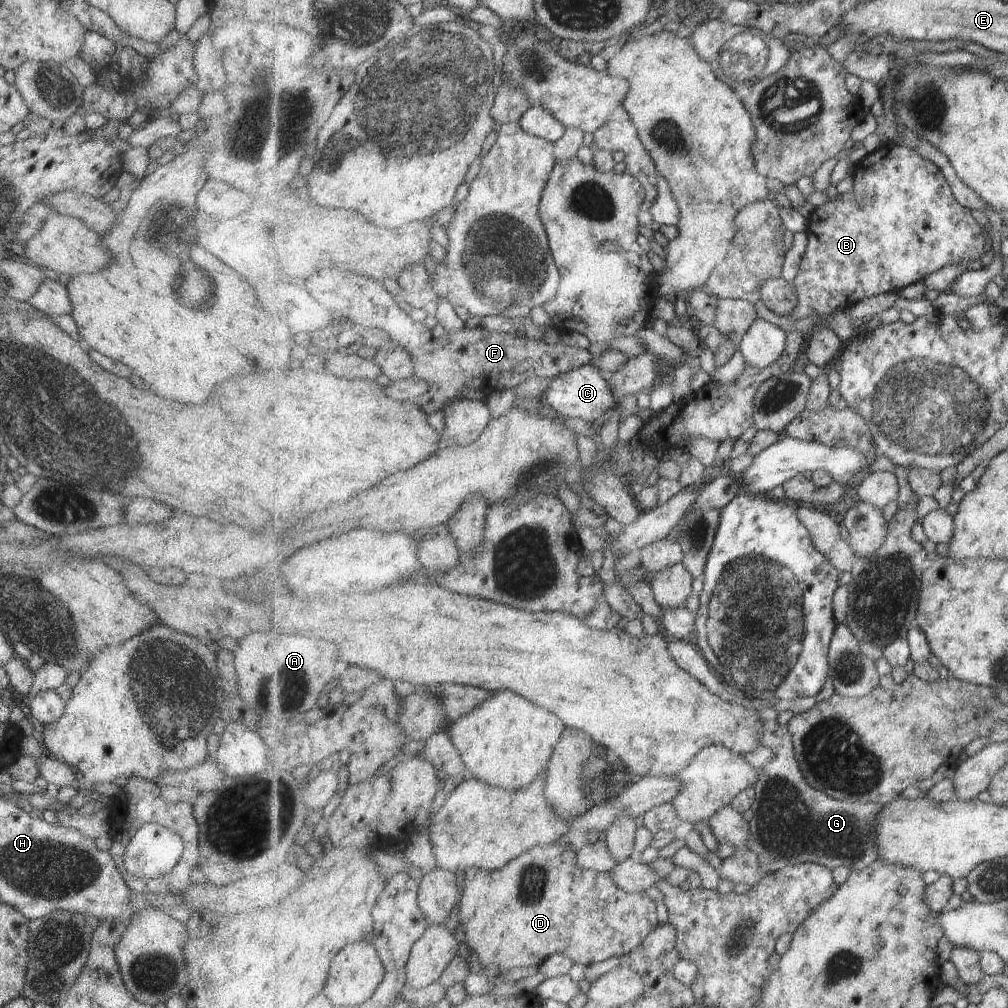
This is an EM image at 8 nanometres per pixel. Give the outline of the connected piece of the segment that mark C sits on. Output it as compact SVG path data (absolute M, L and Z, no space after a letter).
M592 363L551 379L548 382L547 390L542 394L542 399L546 405L557 411L559 416L580 418L588 423L601 418L609 408L615 409L618 401L612 387L606 380L606 373Z

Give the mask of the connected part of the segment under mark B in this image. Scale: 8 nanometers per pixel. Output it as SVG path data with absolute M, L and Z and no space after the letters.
M889 140L877 148L874 152L868 153L862 158L855 166L853 173L853 188L851 191L841 193L832 200L828 200L821 206L815 208L811 214L806 218L805 232L809 237L809 244L806 253L803 255L799 264L799 270L792 283L796 286L796 294L798 295L798 305L787 314L791 320L801 320L801 318L812 317L813 319L823 319L835 314L839 310L847 310L855 306L859 301L869 298L878 294L893 293L925 280L929 274L939 272L941 268L955 264L959 260L979 260L985 254L985 237L981 224L975 220L973 212L966 207L961 206L957 202L957 198L951 192L951 186L947 182L947 178L943 176L943 172L939 170L939 166L925 160L915 152L911 147L904 147L897 144L892 144Z

